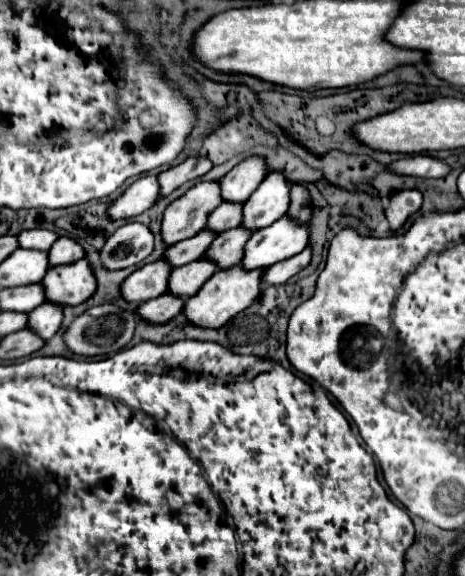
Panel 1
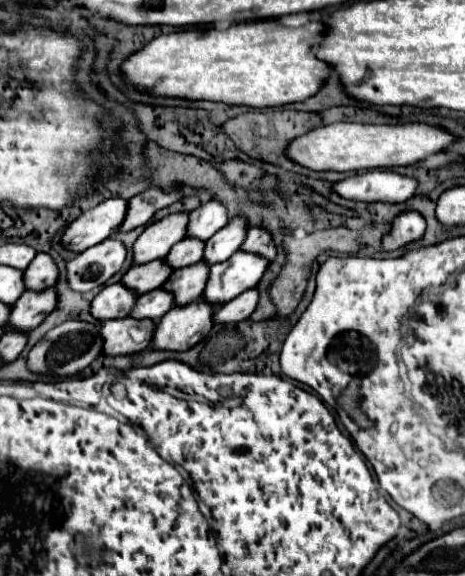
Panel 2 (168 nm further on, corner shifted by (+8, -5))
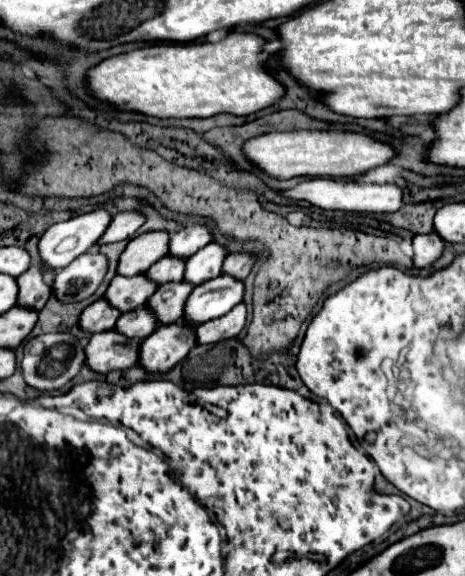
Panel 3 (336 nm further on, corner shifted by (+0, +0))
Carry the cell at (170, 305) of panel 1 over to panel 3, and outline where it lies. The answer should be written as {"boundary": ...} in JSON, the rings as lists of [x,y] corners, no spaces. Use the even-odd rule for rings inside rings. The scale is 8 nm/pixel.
{"boundary":[[[115,330],[93,334],[89,344],[85,346],[85,364],[97,374],[131,368],[133,364],[137,364],[137,358],[139,342],[129,338],[125,340],[125,336]]]}

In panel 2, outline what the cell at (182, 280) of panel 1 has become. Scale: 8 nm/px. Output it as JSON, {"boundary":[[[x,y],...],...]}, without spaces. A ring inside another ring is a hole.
{"boundary":[[[157,287],[137,299],[137,305],[131,311],[131,317],[135,319],[149,317],[159,321],[171,307],[173,307],[173,293],[165,293],[165,289]]]}

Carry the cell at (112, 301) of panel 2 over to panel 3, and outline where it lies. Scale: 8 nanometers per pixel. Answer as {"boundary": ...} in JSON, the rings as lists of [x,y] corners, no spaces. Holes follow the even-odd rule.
{"boundary":[[[103,298],[89,304],[81,316],[79,316],[79,328],[87,334],[97,334],[97,332],[107,332],[115,326],[117,318],[121,316],[119,310],[115,310],[111,304],[107,304]]]}

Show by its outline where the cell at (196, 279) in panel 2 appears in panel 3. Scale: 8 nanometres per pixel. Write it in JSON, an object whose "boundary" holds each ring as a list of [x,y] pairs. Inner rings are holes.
{"boundary":[[[187,282],[163,284],[153,292],[153,296],[149,296],[145,306],[153,310],[159,324],[175,324],[175,322],[181,322],[185,300],[191,292],[193,292],[193,286]]]}

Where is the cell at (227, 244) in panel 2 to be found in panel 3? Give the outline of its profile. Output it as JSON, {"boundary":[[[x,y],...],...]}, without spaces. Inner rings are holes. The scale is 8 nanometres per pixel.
{"boundary":[[[207,244],[205,248],[201,248],[197,254],[193,254],[185,262],[183,282],[197,286],[197,284],[203,284],[207,280],[217,278],[219,272],[221,272],[225,256],[227,256],[225,248],[221,248],[217,244]]]}

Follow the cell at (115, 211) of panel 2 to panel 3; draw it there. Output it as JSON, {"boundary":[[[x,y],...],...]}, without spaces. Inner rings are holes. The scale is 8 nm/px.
{"boundary":[[[95,210],[95,212],[87,212],[87,214],[75,216],[71,220],[57,222],[57,224],[49,226],[37,244],[39,256],[41,256],[41,270],[43,272],[47,268],[57,270],[57,268],[65,268],[67,264],[71,264],[71,260],[75,260],[79,254],[87,252],[89,248],[93,248],[97,244],[99,236],[105,232],[109,222],[111,222],[111,216],[107,210]]]}

